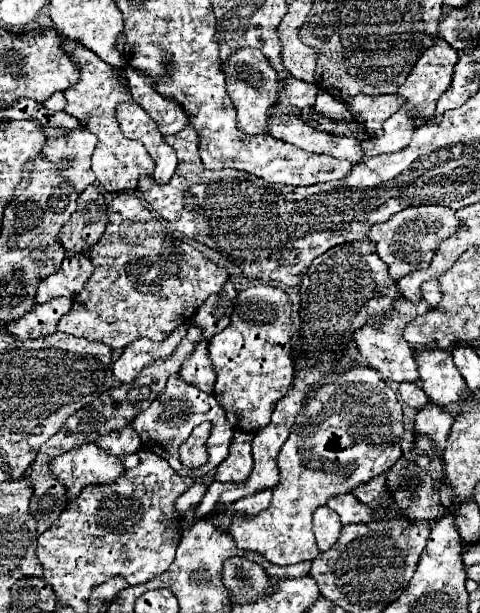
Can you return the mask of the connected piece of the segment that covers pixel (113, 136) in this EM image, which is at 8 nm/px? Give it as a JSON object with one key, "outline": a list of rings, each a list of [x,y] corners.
{"outline":[[[62,38],[60,48],[72,58],[80,72],[80,80],[64,92],[68,100],[68,106],[64,110],[78,118],[86,130],[98,136],[98,146],[92,154],[92,170],[96,174],[96,180],[106,192],[136,190],[138,178],[154,170],[154,160],[140,142],[128,140],[120,132],[120,124],[116,120],[116,106],[122,102],[134,102],[132,94],[128,94],[128,80],[124,76],[124,70],[112,68],[110,64],[100,60],[100,56],[96,56],[92,50],[84,48],[78,40]]]}

